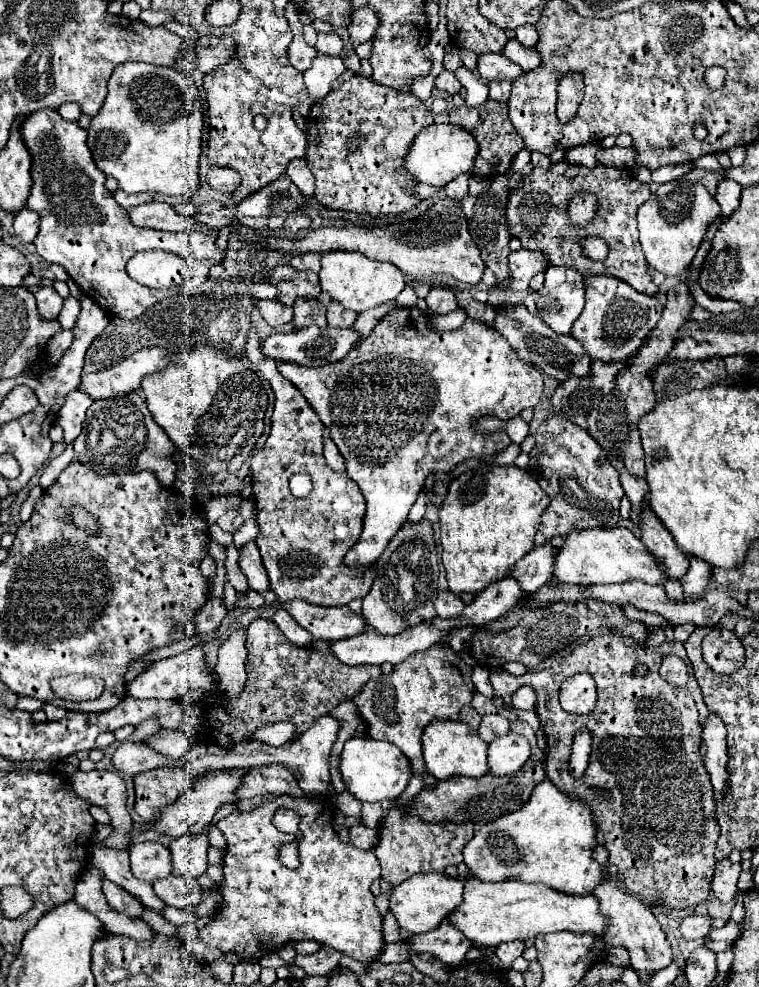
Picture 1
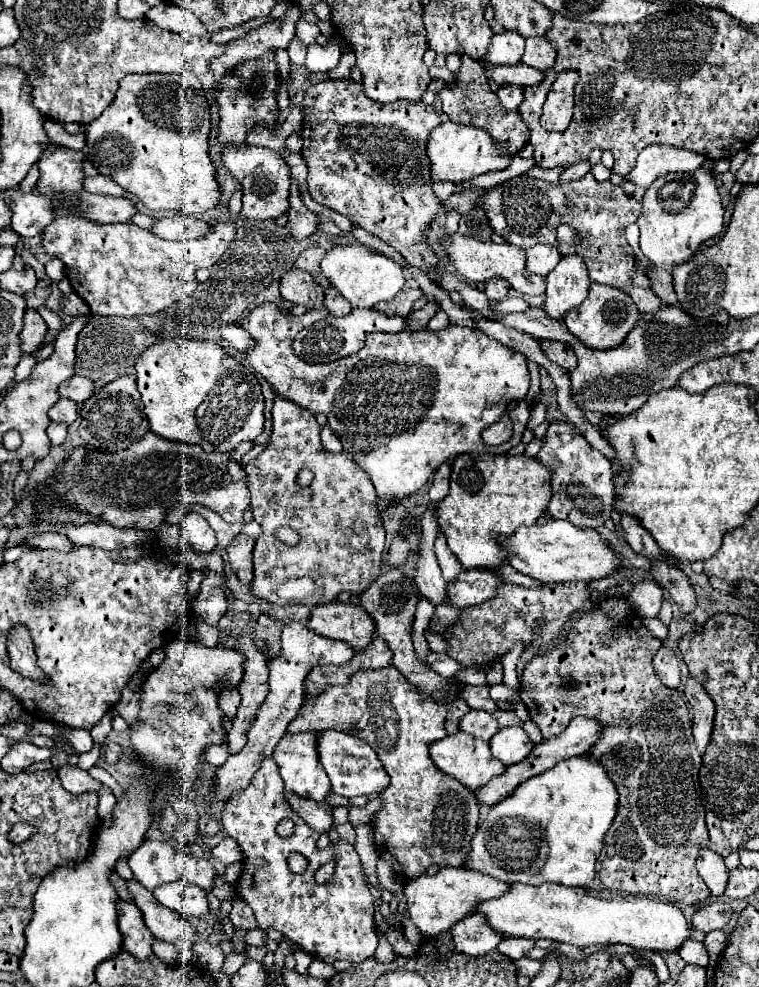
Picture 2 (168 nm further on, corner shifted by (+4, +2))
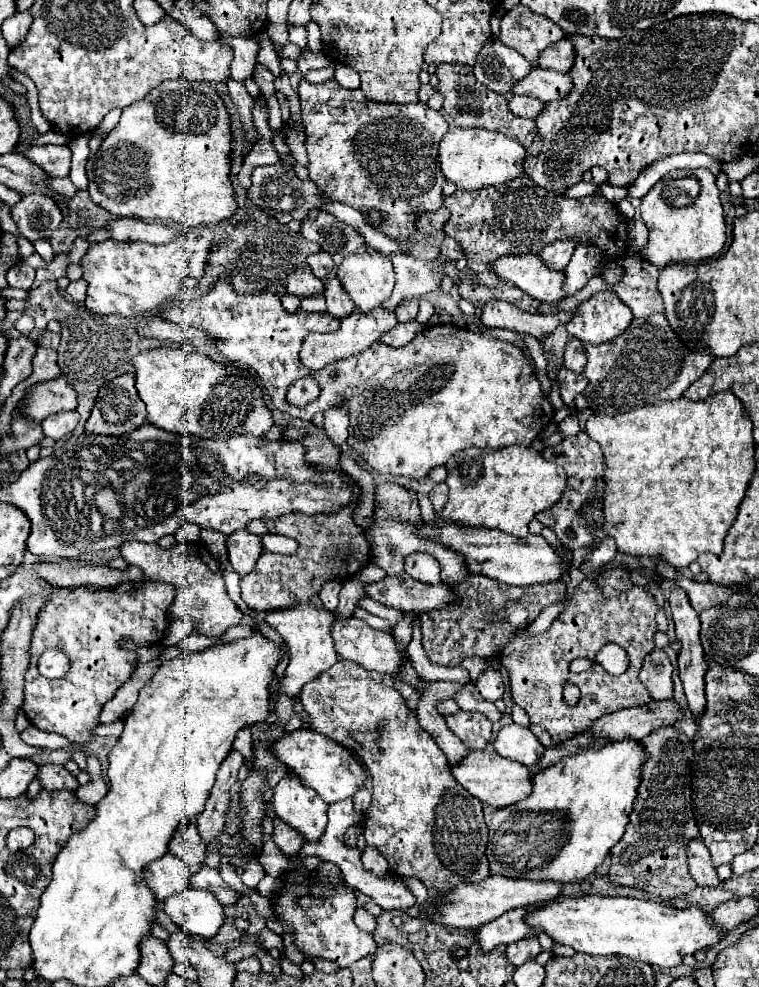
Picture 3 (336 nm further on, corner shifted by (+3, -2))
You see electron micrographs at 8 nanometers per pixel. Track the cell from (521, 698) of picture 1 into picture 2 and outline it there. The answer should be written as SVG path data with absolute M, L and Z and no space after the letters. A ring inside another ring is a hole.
M495 684L495 686L491 686L489 688L489 694L491 694L491 698L495 700L495 702L499 702L499 700L519 700L519 696L517 696L517 692L513 692L511 688L507 688L505 684Z

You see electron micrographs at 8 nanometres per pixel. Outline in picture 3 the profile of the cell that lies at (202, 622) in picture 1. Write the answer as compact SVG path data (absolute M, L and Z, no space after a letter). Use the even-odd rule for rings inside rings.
M132 540L122 544L122 548L118 550L128 564L134 564L144 570L146 580L154 580L154 582L162 580L176 586L178 596L170 608L170 616L174 620L186 618L194 624L194 630L206 636L222 636L230 626L240 624L242 612L238 604L230 600L220 566L206 548L196 548L196 544L178 542L172 548L164 550L160 544L142 544L138 540Z

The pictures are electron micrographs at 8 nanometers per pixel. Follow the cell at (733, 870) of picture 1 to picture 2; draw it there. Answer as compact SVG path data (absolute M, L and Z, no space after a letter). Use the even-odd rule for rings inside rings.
M701 848L695 868L697 868L699 876L705 880L707 888L711 890L711 896L717 896L717 898L723 896L725 884L729 878L729 870L723 864L723 856L717 856L709 848Z

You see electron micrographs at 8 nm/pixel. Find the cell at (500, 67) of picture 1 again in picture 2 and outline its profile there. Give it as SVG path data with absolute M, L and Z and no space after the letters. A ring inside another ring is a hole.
M523 62L507 66L507 68L493 68L493 72L489 72L491 80L499 86L505 84L513 84L513 86L539 86L545 80L545 74L541 70L535 70Z

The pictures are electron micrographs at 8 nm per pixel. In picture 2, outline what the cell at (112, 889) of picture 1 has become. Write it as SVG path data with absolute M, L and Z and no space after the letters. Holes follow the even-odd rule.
M121 900L121 904L117 904L117 908L121 908L119 928L123 934L123 948L129 954L133 954L139 962L145 962L149 956L153 956L155 936L145 926L143 914L135 904Z

